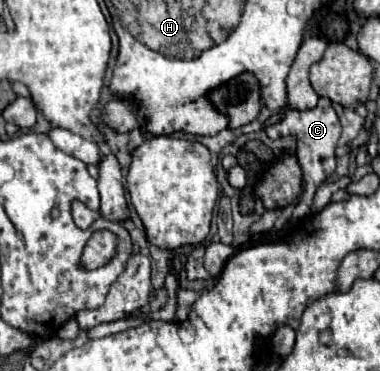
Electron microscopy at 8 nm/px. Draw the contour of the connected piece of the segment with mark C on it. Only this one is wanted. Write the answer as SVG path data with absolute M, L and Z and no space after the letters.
M321 97L319 105L315 109L307 109L307 111L299 111L299 109L285 109L285 115L279 123L267 125L267 135L271 139L279 139L279 137L287 137L287 135L295 135L297 137L297 155L299 155L299 163L303 169L303 179L305 179L305 191L299 197L299 203L293 209L293 221L301 221L305 217L311 215L311 201L313 195L317 191L317 187L321 183L325 183L325 179L335 171L335 147L341 135L341 125L337 119L337 113L331 105L329 99Z

